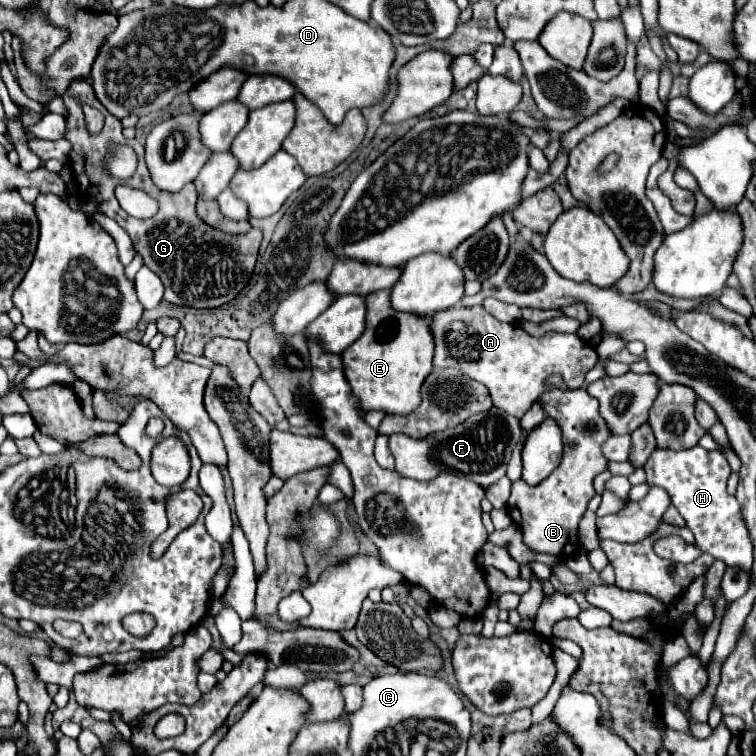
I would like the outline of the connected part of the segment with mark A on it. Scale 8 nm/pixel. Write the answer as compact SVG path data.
M482 305L470 307L470 309L452 307L448 311L440 311L440 313L432 315L430 331L432 331L432 337L434 337L434 367L464 371L464 375L468 375L470 379L474 379L474 381L488 387L492 403L496 407L504 409L506 413L510 413L514 417L522 417L530 409L530 405L546 389L552 389L552 385L548 385L548 379L552 375L560 375L568 389L580 389L582 383L584 383L584 375L598 361L596 349L590 347L588 343L584 343L582 339L578 339L576 335L548 333L548 335L536 339L536 337L528 335L526 331L522 331L520 325L510 325L510 323L498 321Z

